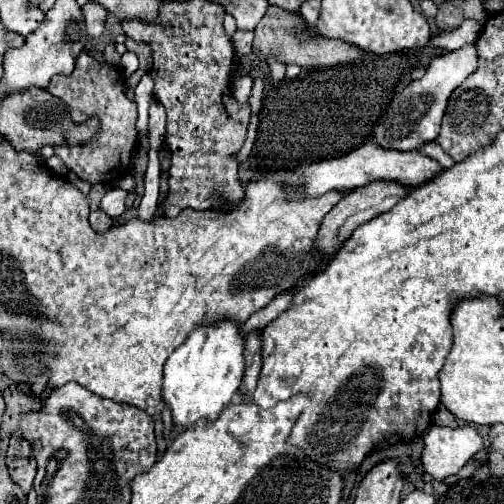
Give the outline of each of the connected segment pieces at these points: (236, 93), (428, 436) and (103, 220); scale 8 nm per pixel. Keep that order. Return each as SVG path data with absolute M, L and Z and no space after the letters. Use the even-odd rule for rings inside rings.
M249 75L239 77L239 79L233 83L233 97L235 97L239 103L245 103L245 101L249 99L251 87L253 87L253 79L251 79Z
M431 425L425 431L425 449L421 453L423 469L433 479L445 479L455 475L481 449L483 439L471 425L457 429Z
M97 209L97 211L91 213L91 227L93 227L97 233L105 233L105 231L109 231L111 225L113 225L113 219L111 219L105 211Z

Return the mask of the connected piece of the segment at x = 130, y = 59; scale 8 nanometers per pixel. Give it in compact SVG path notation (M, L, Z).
M125 51L123 53L123 59L121 59L121 69L123 69L123 75L125 77L131 77L139 67L139 61L137 61L137 55L133 51Z

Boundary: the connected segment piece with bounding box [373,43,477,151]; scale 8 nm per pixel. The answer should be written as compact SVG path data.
M475 43L461 47L459 51L451 51L443 57L435 57L427 69L427 73L411 81L401 93L397 93L387 109L387 113L379 119L373 129L373 143L383 149L397 149L397 151L413 151L421 145L435 141L439 135L441 117L447 107L447 99L461 85L473 71L477 69L477 49Z

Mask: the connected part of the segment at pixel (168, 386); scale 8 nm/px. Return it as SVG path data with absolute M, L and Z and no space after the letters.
M221 319L191 331L185 343L169 355L163 375L163 401L169 403L175 425L187 429L199 419L219 417L221 409L231 403L241 385L245 371L243 349L245 337L241 335L241 323Z

